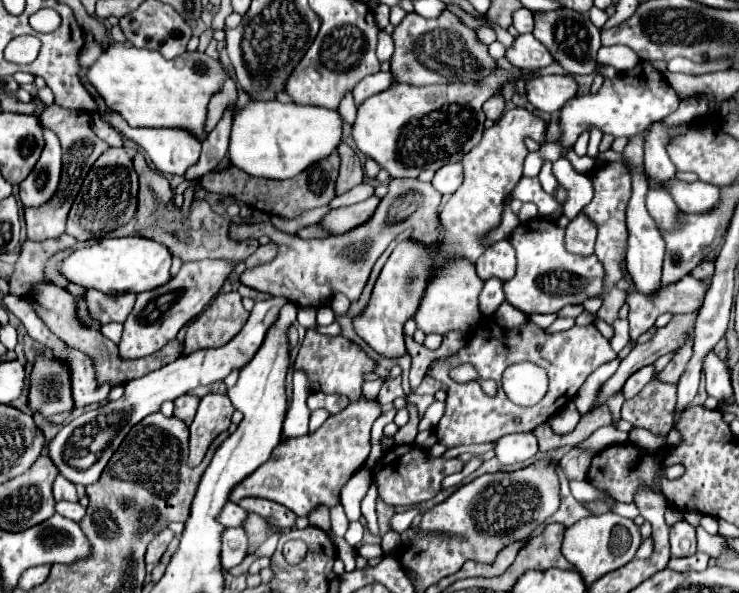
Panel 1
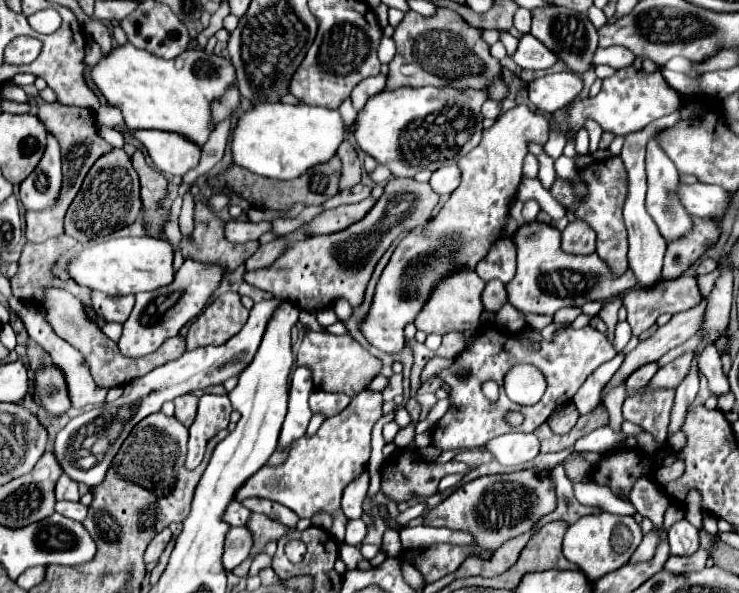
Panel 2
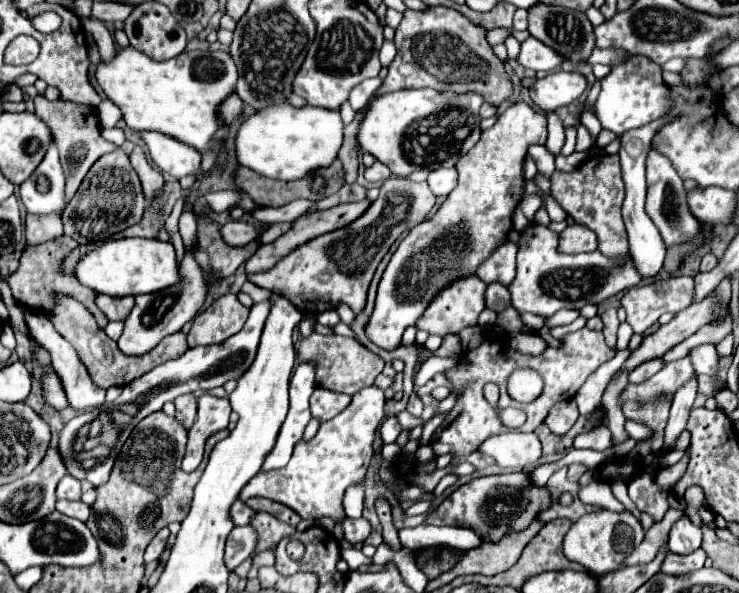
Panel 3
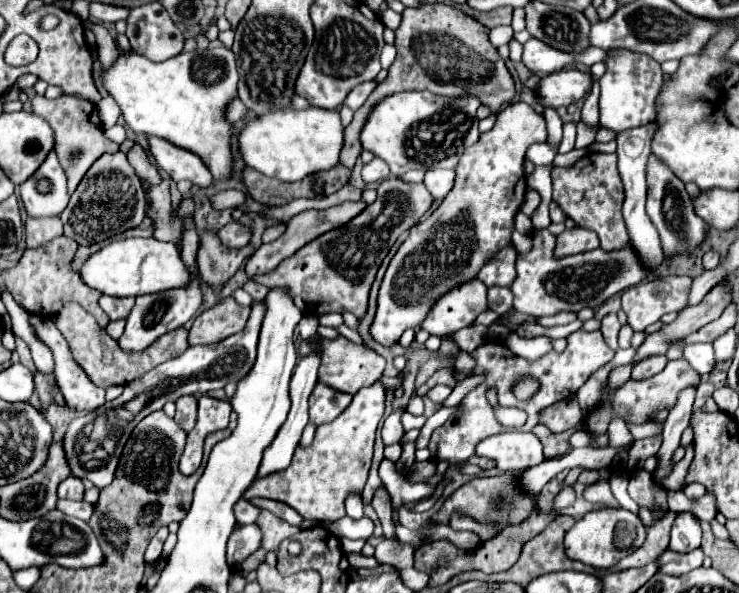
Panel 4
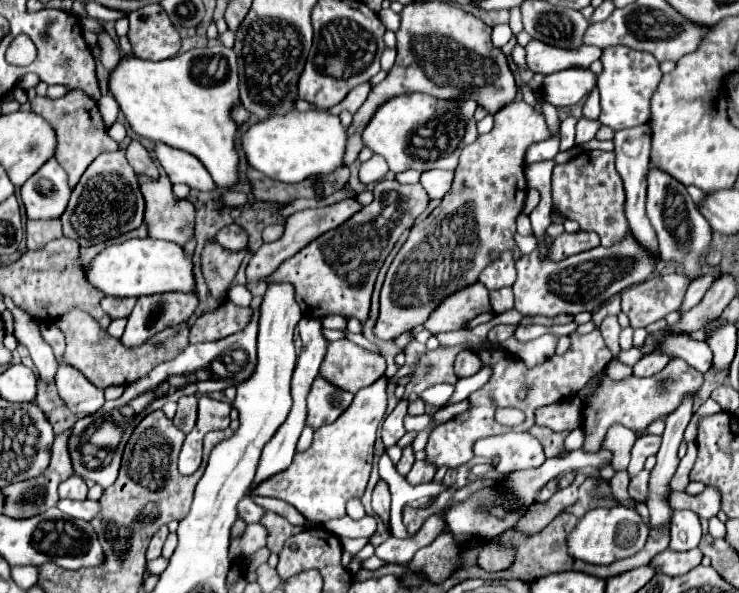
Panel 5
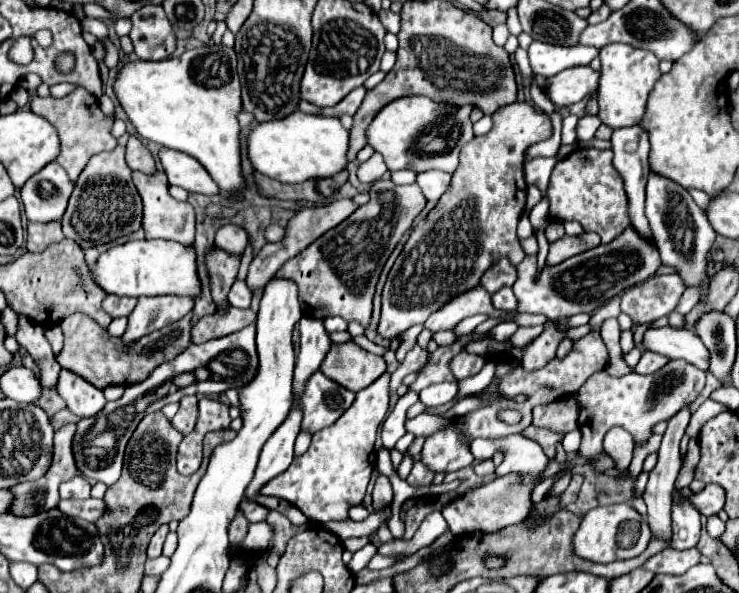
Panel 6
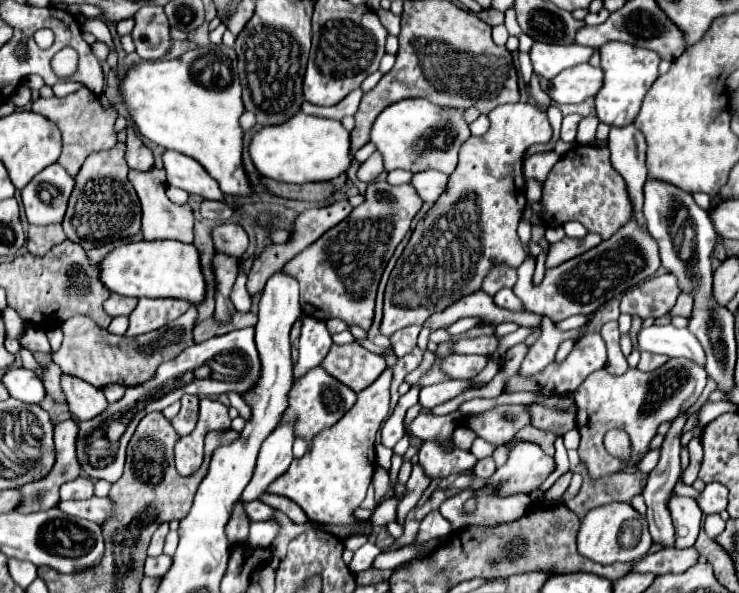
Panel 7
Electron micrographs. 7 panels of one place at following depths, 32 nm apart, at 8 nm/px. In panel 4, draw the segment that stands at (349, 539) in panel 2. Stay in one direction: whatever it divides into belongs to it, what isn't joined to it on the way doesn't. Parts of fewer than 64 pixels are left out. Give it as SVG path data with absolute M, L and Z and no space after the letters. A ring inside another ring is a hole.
M348 516L340 518L340 520L334 520L328 524L328 530L334 532L336 536L342 536L342 538L370 538L372 532L374 532L374 522L370 522L370 518L360 518L360 520L352 520Z

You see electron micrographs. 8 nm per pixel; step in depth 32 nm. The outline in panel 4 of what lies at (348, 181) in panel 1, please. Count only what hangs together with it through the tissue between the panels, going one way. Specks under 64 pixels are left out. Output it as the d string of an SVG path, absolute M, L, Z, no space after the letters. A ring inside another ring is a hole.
M420 4L420 8L406 8L402 12L402 24L396 30L398 56L390 66L386 80L374 88L372 96L368 96L360 110L356 110L354 120L344 130L342 164L352 168L358 160L362 152L360 128L364 128L364 120L368 118L372 104L376 104L376 100L384 100L384 96L408 90L428 90L438 92L438 96L476 96L492 110L492 114L496 114L500 106L510 104L516 94L514 80L504 58L490 44L488 32L490 28L448 4Z

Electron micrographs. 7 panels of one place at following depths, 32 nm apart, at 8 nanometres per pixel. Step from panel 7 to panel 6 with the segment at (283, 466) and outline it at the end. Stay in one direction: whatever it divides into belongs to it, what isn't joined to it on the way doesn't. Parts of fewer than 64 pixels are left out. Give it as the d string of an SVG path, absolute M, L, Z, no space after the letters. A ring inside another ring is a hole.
M292 410L292 416L288 416L278 428L276 432L266 440L262 452L260 452L260 460L256 466L256 474L252 478L252 482L248 484L244 498L252 500L260 494L260 488L264 488L264 484L268 484L268 480L276 478L280 472L286 472L292 458L294 458L294 440L300 432L300 420L302 414L298 410Z

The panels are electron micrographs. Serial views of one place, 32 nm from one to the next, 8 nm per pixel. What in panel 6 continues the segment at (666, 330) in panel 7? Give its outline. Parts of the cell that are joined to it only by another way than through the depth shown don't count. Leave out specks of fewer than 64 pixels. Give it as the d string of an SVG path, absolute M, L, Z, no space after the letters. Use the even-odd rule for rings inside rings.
M648 328L642 336L640 348L664 354L668 358L684 358L702 370L708 368L708 350L688 328Z

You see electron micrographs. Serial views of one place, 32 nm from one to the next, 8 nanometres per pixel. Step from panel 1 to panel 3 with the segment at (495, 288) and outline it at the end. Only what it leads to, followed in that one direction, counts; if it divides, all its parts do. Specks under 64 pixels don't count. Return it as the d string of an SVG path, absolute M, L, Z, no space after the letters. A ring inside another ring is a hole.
M490 284L486 290L486 306L494 312L504 312L510 306L510 292L502 284Z

